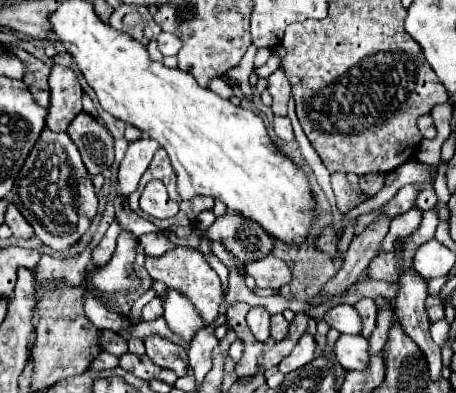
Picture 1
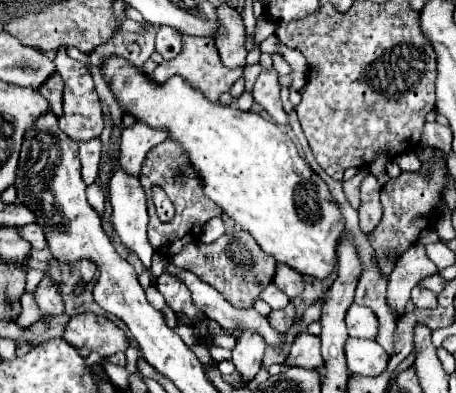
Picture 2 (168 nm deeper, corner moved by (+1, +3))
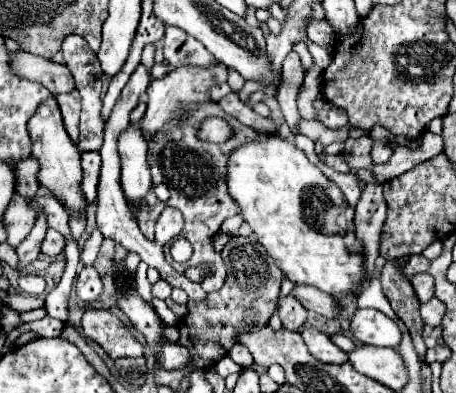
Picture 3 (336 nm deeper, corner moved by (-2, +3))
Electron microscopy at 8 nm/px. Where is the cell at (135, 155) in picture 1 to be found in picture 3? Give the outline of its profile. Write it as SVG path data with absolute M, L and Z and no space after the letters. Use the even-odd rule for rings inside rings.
M217 64L217 68L177 68L173 72L169 72L167 76L153 80L151 86L147 88L147 112L141 120L141 130L145 134L145 138L149 140L149 136L153 136L153 132L159 132L163 128L165 122L169 122L173 116L179 114L181 108L185 108L187 104L193 102L201 102L201 100L209 100L209 88L215 84L223 84L227 82L227 68L223 64Z

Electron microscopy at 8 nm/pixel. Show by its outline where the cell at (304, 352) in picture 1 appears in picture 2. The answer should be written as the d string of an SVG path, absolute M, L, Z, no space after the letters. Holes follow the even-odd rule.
M302 332L294 340L294 344L292 344L292 348L290 348L288 356L286 356L284 366L286 368L290 368L290 366L304 366L304 368L318 368L318 366L322 366L322 354L320 354L320 340L318 340L318 336Z

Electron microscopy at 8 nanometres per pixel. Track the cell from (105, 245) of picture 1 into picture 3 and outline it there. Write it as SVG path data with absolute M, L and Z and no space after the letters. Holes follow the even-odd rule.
M87 266L81 270L79 278L77 278L77 296L85 302L93 302L99 298L99 294L103 292L103 284L101 284L101 278L97 274L97 270L93 266Z

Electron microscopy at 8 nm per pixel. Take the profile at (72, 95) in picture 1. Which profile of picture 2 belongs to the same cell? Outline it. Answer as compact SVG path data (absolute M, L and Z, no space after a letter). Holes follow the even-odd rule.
M64 48L58 50L56 58L56 72L62 76L64 80L64 96L62 96L62 114L58 118L58 128L62 132L66 132L72 140L80 142L80 140L90 140L94 136L100 136L102 128L104 128L104 120L102 120L102 104L96 96L94 90L94 82L92 76L88 72L86 66L82 66L78 60L72 60Z

